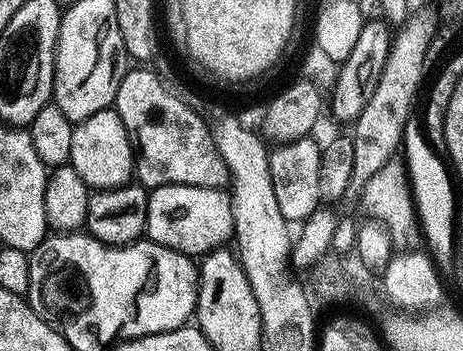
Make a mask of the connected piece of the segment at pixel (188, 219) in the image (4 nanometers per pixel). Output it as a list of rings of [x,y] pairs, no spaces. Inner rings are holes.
[[[164,185],[149,192],[148,217],[145,238],[173,251],[182,251],[191,257],[201,257],[207,251],[223,246],[225,239],[234,234],[234,218],[230,196],[216,187],[193,187],[192,185]]]

